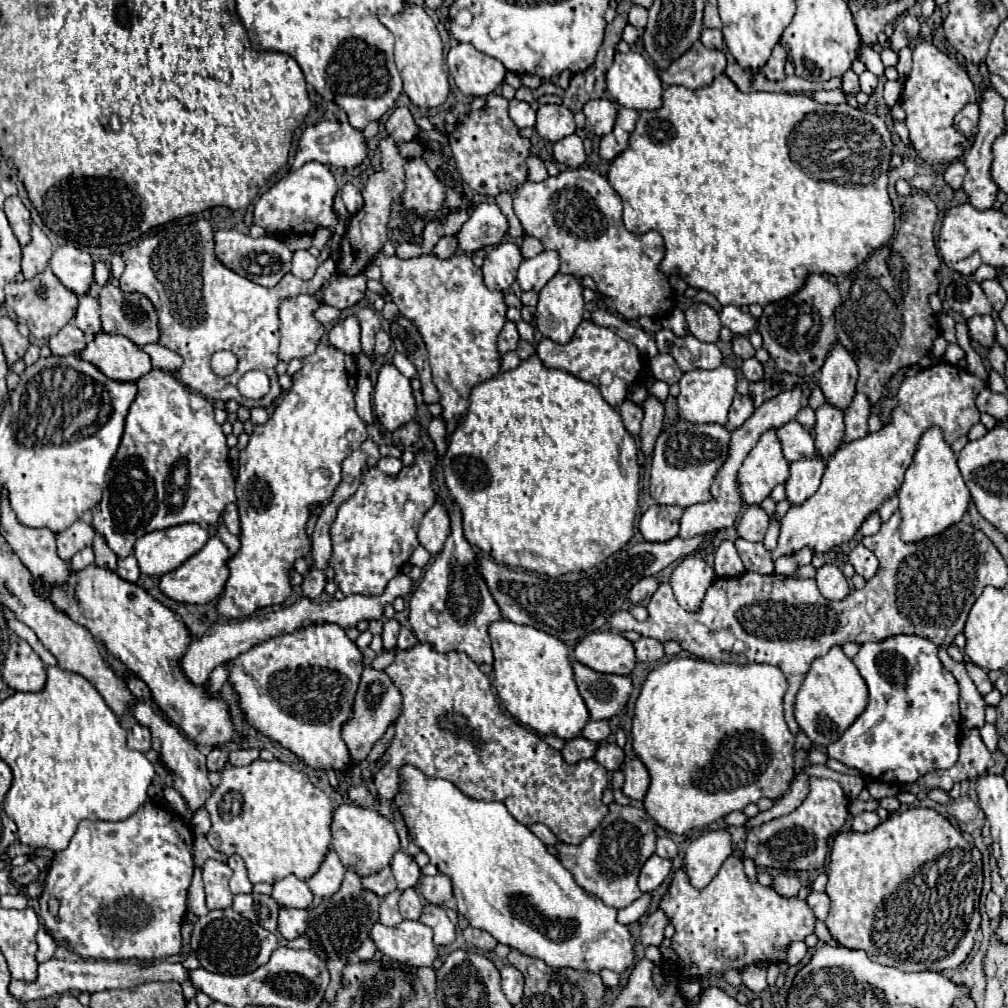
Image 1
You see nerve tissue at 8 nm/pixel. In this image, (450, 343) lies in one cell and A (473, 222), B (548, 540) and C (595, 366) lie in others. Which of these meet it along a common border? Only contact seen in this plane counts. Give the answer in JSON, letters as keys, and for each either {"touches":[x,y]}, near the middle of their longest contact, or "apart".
{"A":{"touches":[465,252]},"B":{"touches":[469,398]},"C":"apart"}

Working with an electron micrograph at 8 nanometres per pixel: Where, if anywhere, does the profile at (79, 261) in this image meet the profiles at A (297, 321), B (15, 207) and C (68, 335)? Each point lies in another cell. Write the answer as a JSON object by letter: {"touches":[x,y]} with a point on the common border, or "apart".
{"A":"apart","B":"apart","C":"apart"}

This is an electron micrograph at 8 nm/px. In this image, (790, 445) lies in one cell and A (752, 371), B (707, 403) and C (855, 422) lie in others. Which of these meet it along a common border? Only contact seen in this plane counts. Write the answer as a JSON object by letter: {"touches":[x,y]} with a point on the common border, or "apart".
{"A":"apart","B":"apart","C":"apart"}

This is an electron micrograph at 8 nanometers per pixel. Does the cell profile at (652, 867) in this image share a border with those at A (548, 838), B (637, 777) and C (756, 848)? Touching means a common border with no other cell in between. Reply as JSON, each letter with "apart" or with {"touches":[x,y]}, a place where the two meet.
{"A":"apart","B":"apart","C":"apart"}

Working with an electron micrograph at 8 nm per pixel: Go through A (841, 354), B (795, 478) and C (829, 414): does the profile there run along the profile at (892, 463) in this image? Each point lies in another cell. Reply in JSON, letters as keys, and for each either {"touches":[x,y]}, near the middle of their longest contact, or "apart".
{"A":"apart","B":{"touches":[817,488]},"C":{"touches":[834,451]}}

